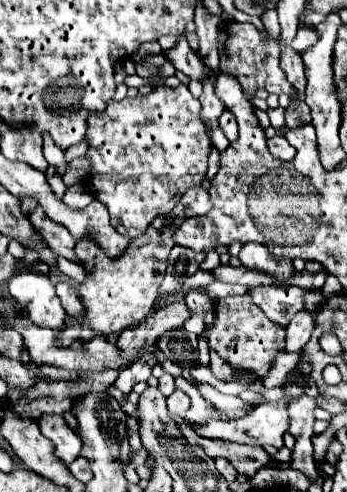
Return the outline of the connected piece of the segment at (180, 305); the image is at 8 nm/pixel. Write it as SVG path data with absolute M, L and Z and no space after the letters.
M176 298L176 300L162 304L144 322L120 332L118 342L116 342L118 348L124 348L124 352L128 352L128 356L132 356L132 352L136 352L136 348L140 348L140 344L148 344L148 342L154 344L156 338L166 331L172 330L172 328L182 328L184 322L192 316L184 298Z

